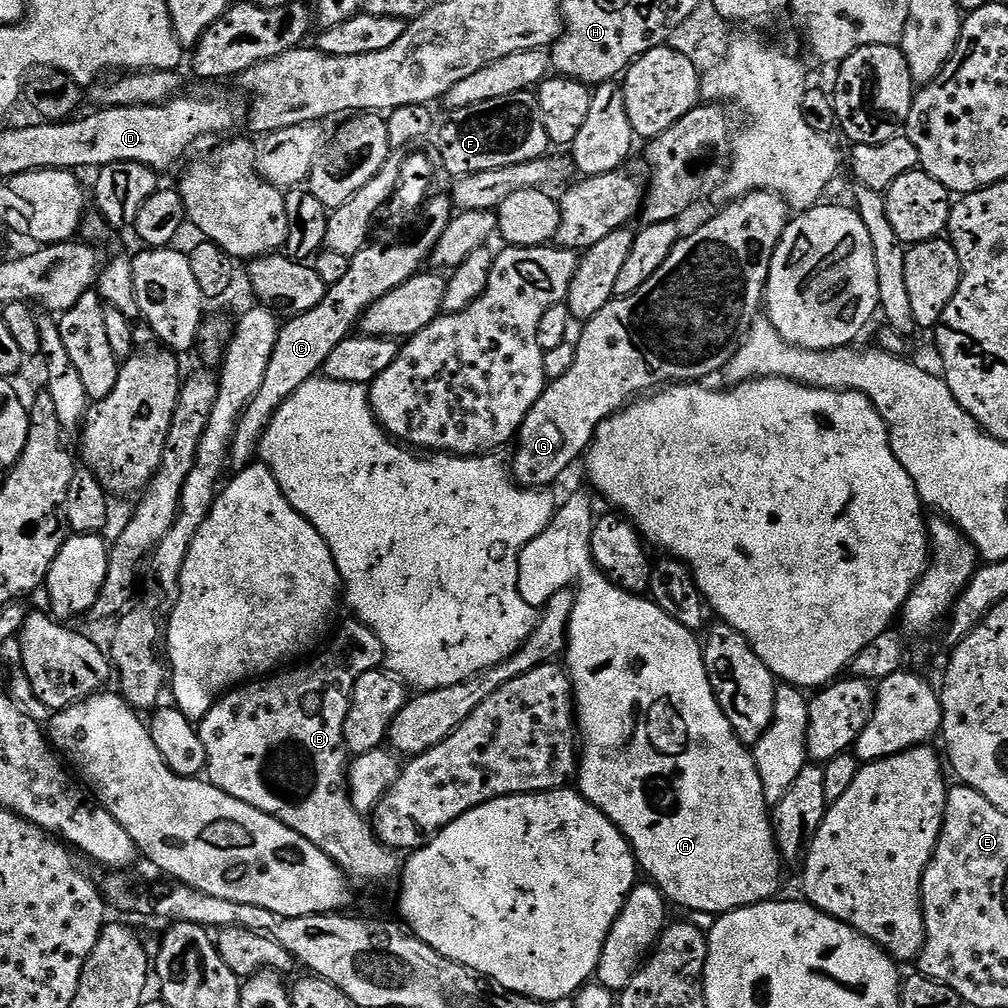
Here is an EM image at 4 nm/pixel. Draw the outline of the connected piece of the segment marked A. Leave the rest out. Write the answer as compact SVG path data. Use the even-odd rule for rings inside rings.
M576 492L561 508L559 505L553 511L552 520L546 526L546 530L542 530L538 538L534 538L526 545L520 555L521 573L528 574L532 567L544 567L544 580L548 584L553 584L551 586L553 589L559 590L575 585L575 580L580 583L578 598L574 602L568 623L568 642L562 653L562 664L568 673L568 680L572 683L576 727L582 741L582 751L578 756L578 781L580 780L578 791L598 810L602 810L602 814L606 814L606 818L610 818L614 826L618 826L618 830L627 838L628 845L636 856L639 871L643 875L645 872L648 875L645 877L655 884L664 899L675 907L677 904L688 912L702 910L723 914L751 904L761 904L763 900L775 900L779 893L776 891L780 888L782 861L780 852L776 849L776 835L772 833L770 806L764 797L762 778L758 778L758 770L752 761L751 751L734 734L726 714L722 714L722 706L718 706L718 698L706 674L701 641L696 641L699 640L697 633L686 630L686 626L674 622L674 618L670 618L670 614L666 614L666 610L659 608L647 595L622 590L598 574L596 565L592 563L592 551L588 545L594 527L593 497L589 496L584 492Z

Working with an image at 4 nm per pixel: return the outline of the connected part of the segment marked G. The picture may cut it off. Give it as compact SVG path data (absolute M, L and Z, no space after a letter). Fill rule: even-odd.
M754 191L733 199L731 202L728 202L728 205L717 216L710 217L701 228L694 229L689 236L688 233L681 235L680 240L674 246L674 250L670 250L670 255L666 257L666 262L662 262L662 266L658 266L658 270L654 270L654 274L650 274L650 278L646 278L646 282L642 282L642 286L638 286L638 290L634 290L634 294L616 296L606 306L602 306L602 310L598 310L598 314L594 314L594 318L583 321L581 328L584 329L580 332L580 341L575 341L572 361L566 370L566 374L555 377L545 387L544 393L538 398L538 402L534 402L534 406L530 406L530 414L526 414L520 431L514 437L516 453L512 456L512 464L510 460L510 475L512 479L521 488L547 489L549 486L552 486L548 484L554 483L579 456L581 459L587 453L592 443L592 435L595 434L597 426L603 420L608 419L609 416L616 415L633 398L639 397L641 394L651 393L661 386L700 382L705 379L703 376L712 376L715 372L717 375L717 373L725 368L730 358L736 353L736 349L740 347L740 341L747 336L749 329L752 328L752 323L758 314L756 310L759 306L761 309L761 306L765 303L770 262L774 258L774 250L786 230L789 219L790 209L788 204L776 192Z

